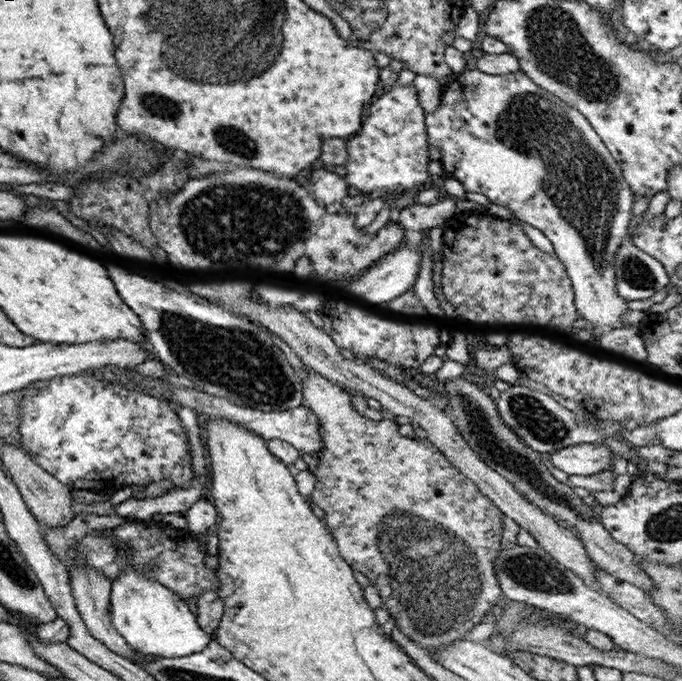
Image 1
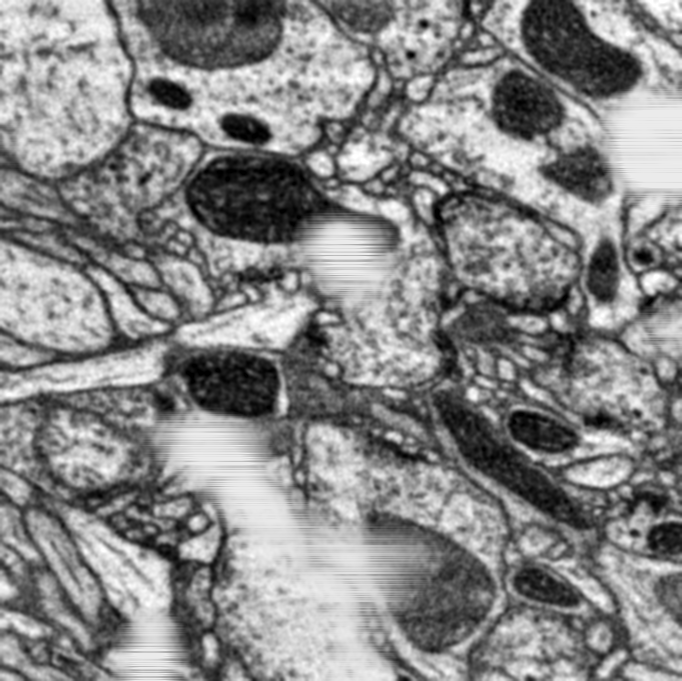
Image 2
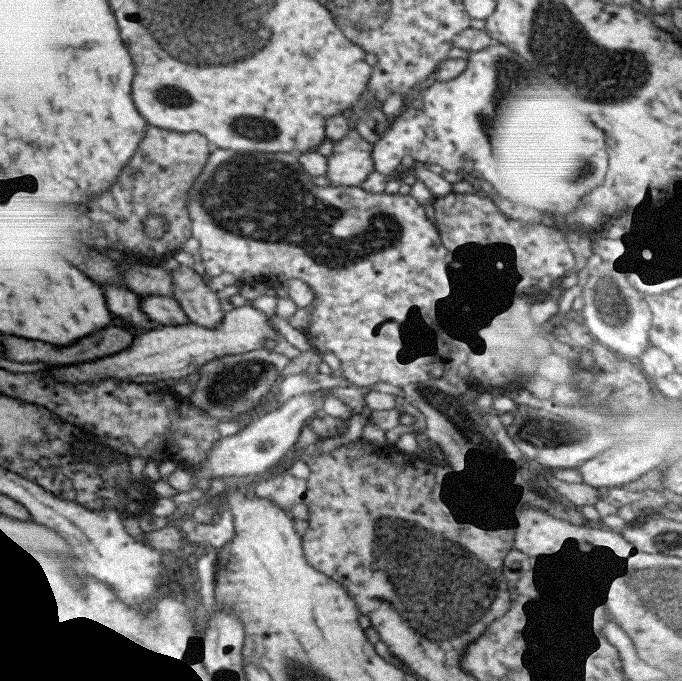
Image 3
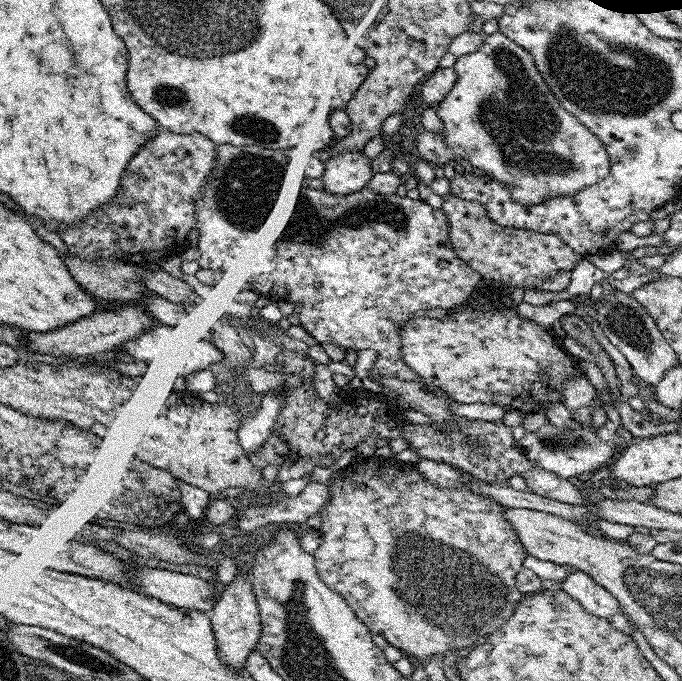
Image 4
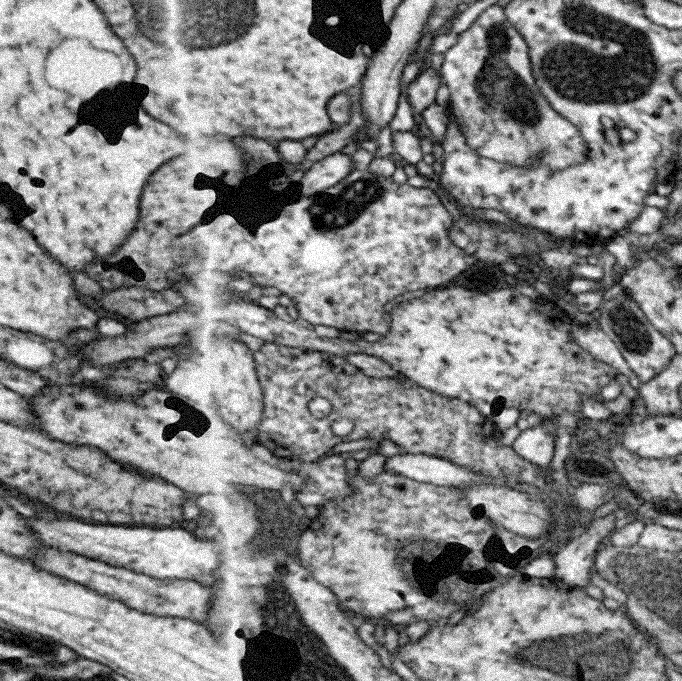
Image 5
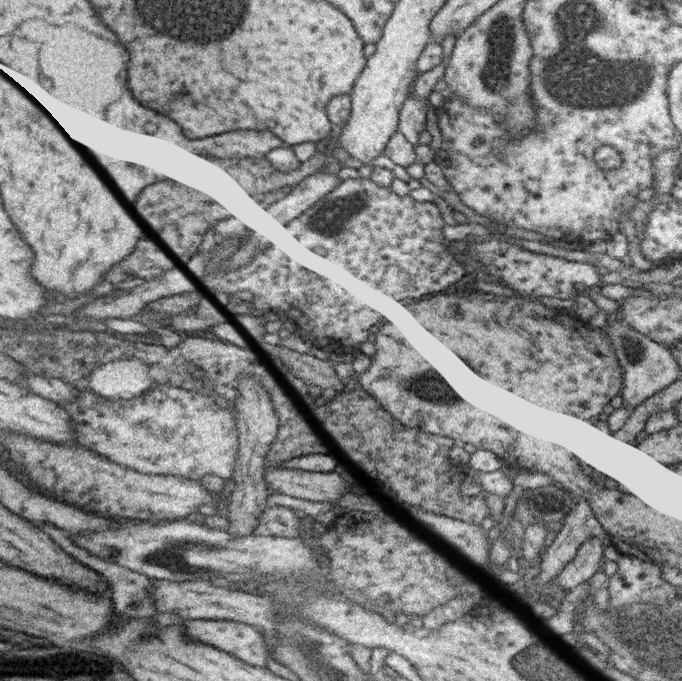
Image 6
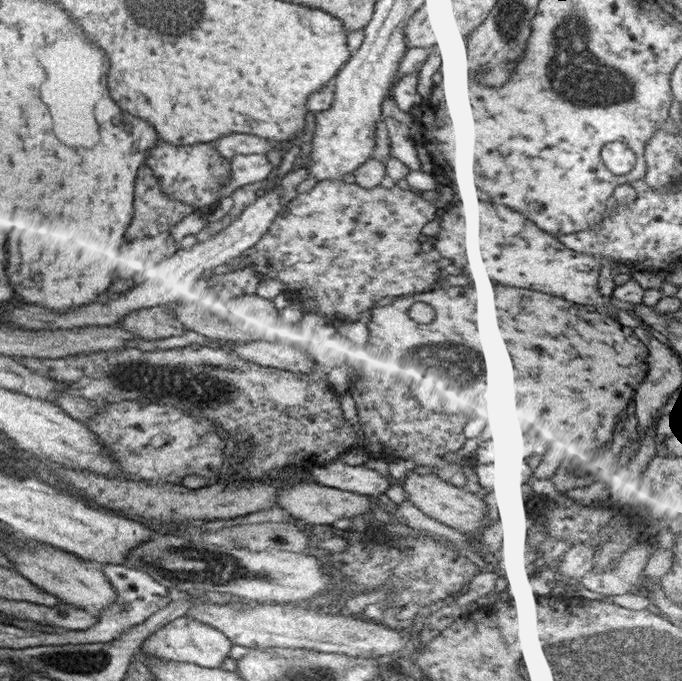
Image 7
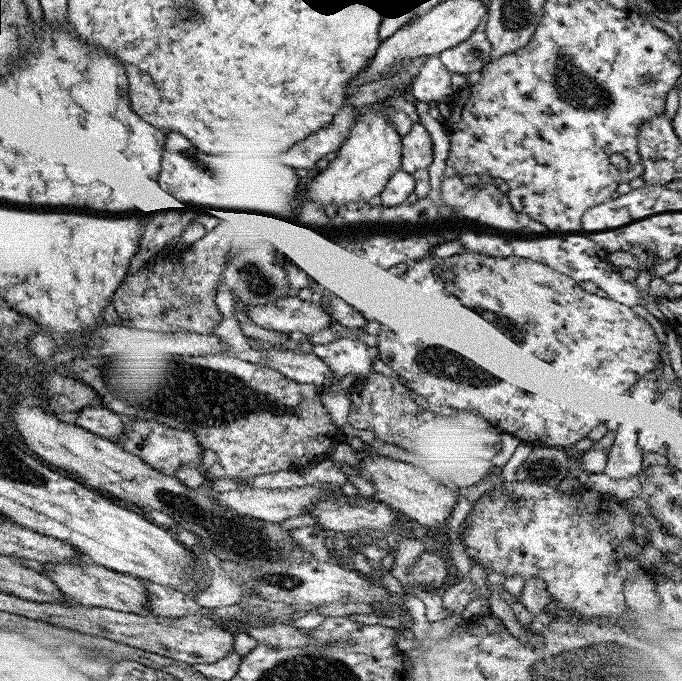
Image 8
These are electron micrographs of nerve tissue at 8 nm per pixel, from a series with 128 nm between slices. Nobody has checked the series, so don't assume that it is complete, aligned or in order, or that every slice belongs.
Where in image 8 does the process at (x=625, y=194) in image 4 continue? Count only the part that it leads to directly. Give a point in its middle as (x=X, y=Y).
(x=545, y=123)

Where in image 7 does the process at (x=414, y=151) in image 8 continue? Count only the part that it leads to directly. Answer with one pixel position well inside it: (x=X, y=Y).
(x=402, y=148)

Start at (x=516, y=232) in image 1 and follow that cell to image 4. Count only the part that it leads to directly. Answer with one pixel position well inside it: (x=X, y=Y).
(x=516, y=257)

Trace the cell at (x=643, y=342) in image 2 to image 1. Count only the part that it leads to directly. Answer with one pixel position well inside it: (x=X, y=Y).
(x=625, y=344)

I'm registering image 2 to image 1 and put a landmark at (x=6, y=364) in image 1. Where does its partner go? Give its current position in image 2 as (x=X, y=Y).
(x=2, y=383)

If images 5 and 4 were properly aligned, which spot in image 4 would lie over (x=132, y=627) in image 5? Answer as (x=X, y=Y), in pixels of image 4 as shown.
(x=143, y=626)

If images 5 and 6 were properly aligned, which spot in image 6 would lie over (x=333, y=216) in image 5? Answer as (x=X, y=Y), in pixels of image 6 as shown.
(x=330, y=226)

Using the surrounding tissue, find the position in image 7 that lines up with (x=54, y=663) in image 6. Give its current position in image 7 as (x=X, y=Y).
(x=52, y=660)

